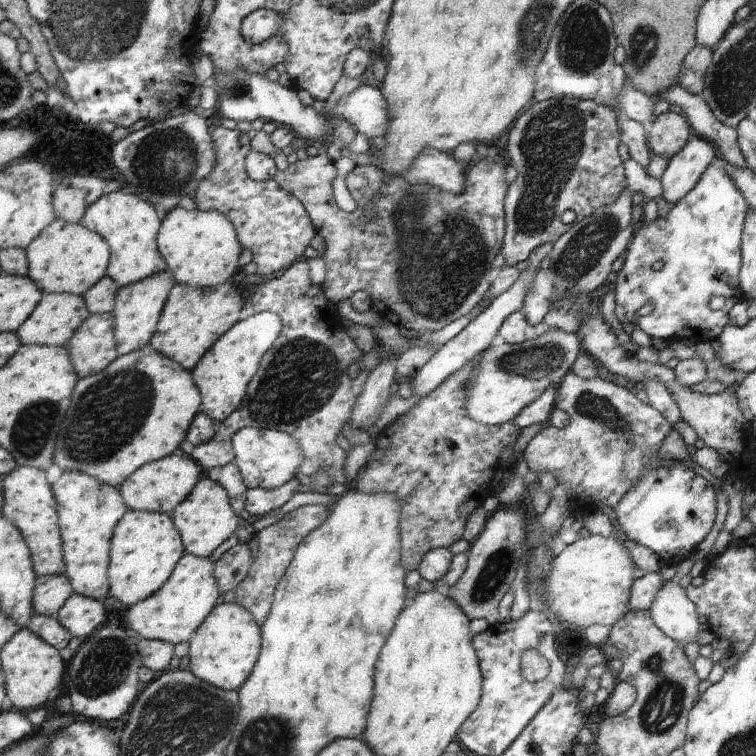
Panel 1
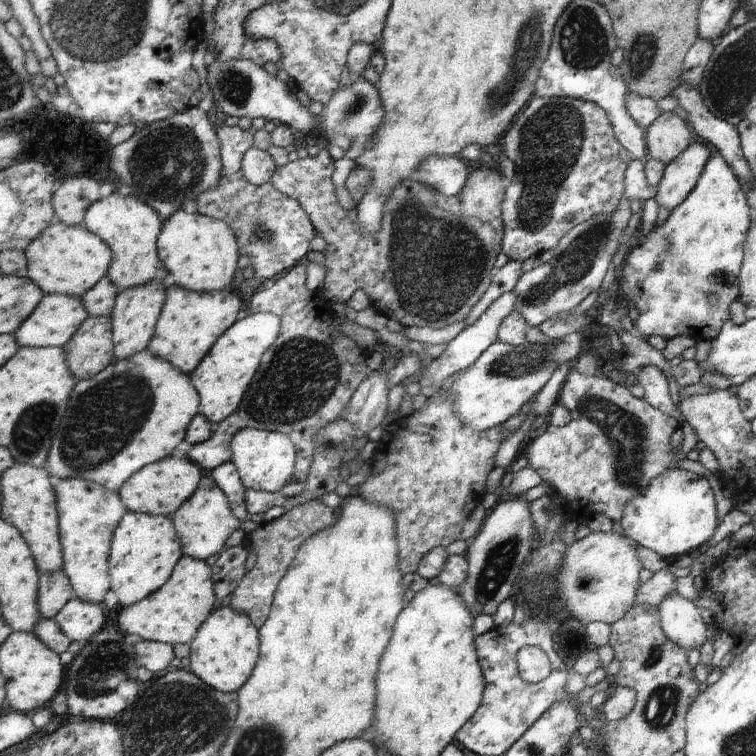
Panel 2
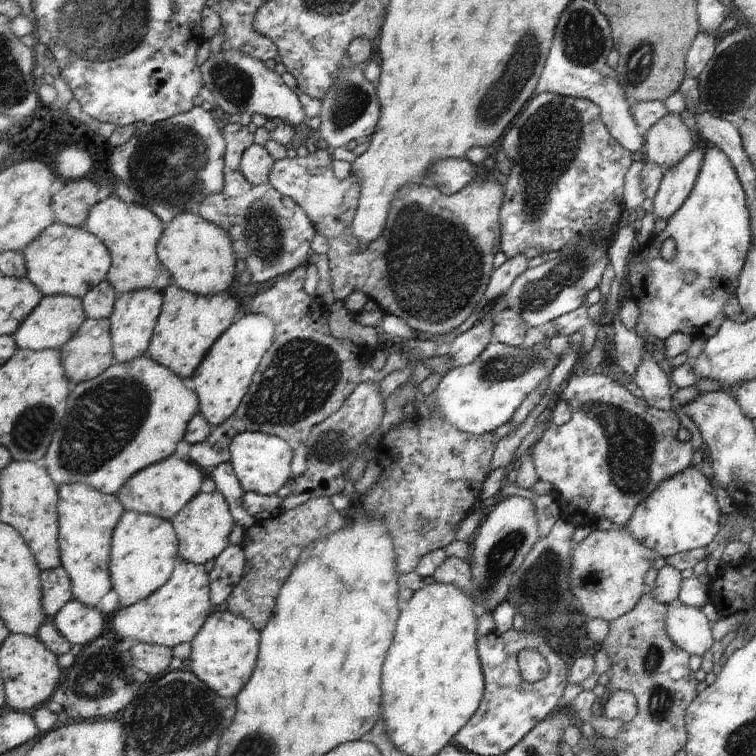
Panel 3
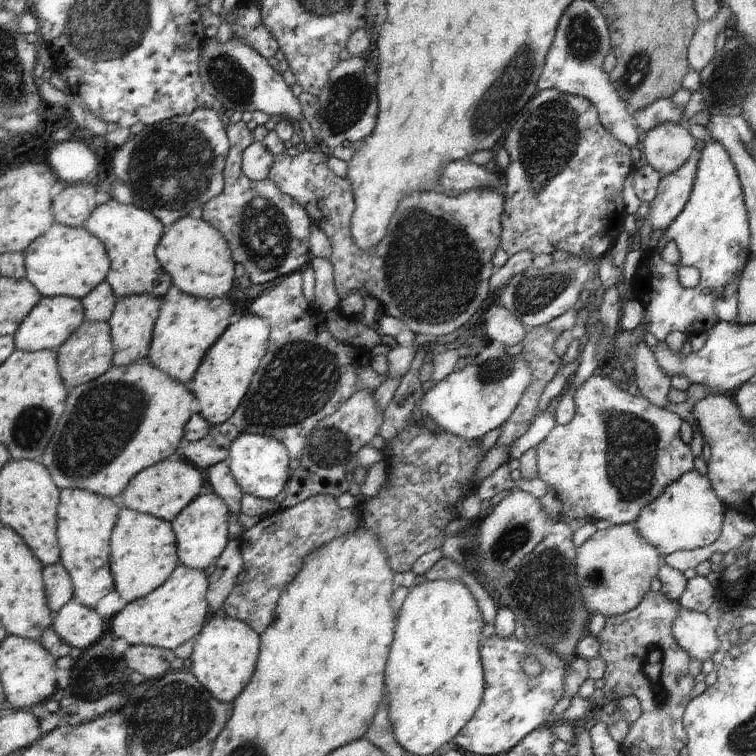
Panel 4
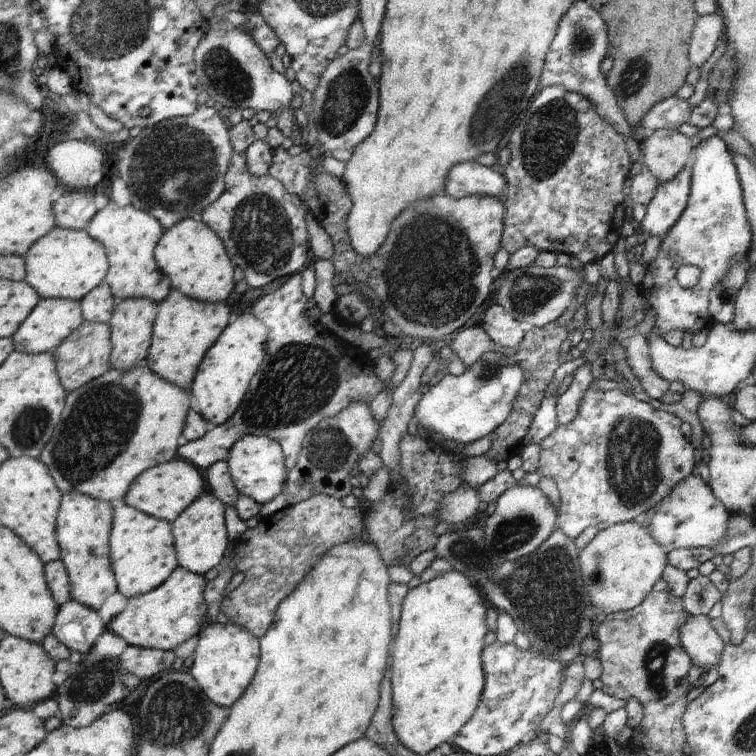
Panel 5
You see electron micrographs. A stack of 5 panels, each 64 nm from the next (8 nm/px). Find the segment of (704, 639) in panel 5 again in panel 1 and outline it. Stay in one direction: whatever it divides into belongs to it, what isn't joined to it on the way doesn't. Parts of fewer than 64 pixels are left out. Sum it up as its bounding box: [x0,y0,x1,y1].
[647,558,699,646]

